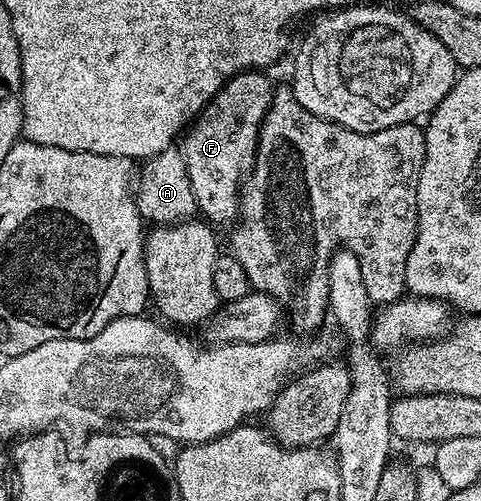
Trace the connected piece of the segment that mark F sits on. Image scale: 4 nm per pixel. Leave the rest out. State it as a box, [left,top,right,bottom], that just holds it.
[179,69,275,224]

